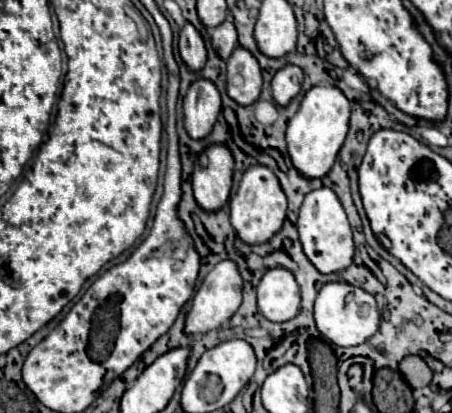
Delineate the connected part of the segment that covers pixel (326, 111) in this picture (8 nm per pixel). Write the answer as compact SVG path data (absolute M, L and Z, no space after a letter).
M312 86L302 102L298 112L288 122L286 142L288 154L296 170L308 178L326 176L344 144L348 134L348 118L350 118L350 102L338 86Z

